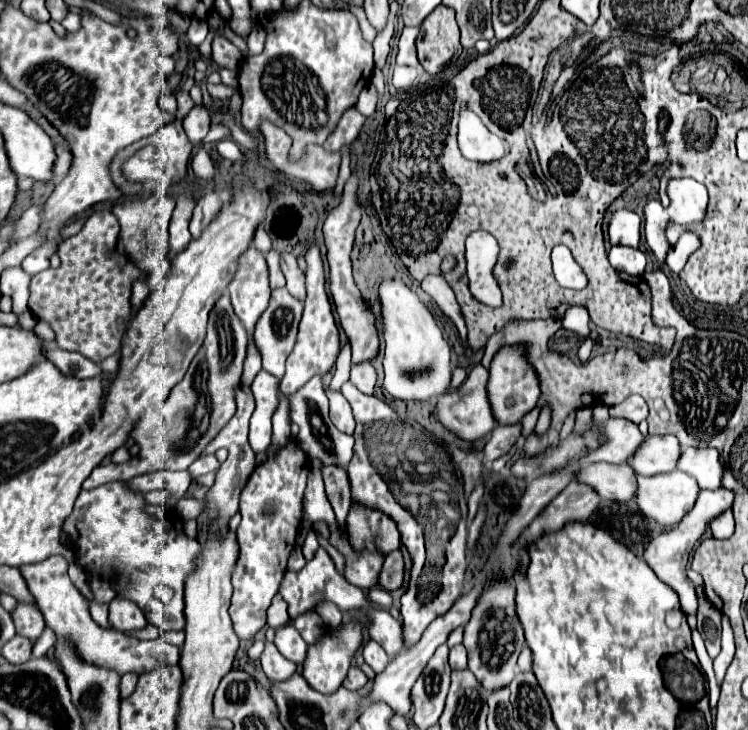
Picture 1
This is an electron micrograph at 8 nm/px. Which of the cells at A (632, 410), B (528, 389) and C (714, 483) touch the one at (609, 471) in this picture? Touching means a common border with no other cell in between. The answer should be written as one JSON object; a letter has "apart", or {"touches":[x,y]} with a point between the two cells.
{"A":"apart","B":"apart","C":"apart"}

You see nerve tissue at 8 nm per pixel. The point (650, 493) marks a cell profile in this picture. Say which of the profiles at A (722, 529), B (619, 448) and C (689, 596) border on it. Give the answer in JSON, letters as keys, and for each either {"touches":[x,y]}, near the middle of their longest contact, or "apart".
{"A":"apart","B":"apart","C":{"touches":[686,513]}}

